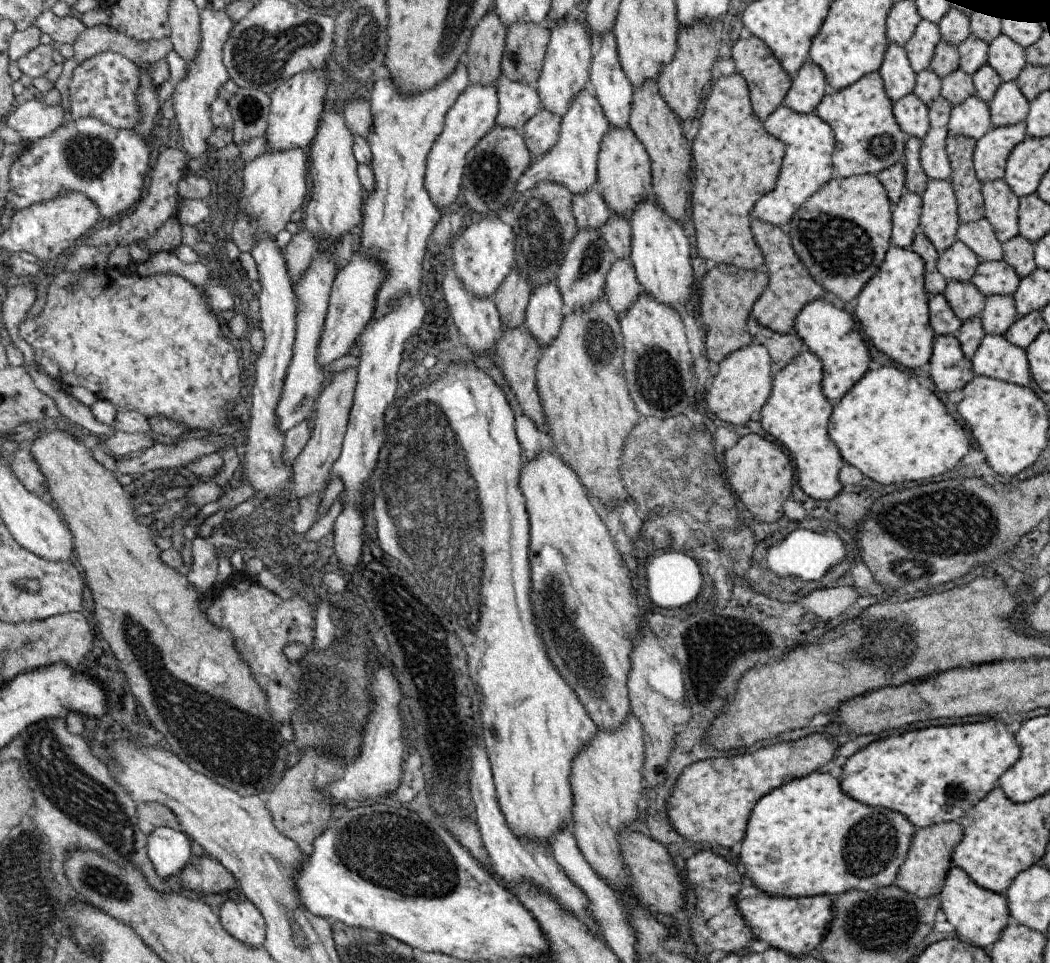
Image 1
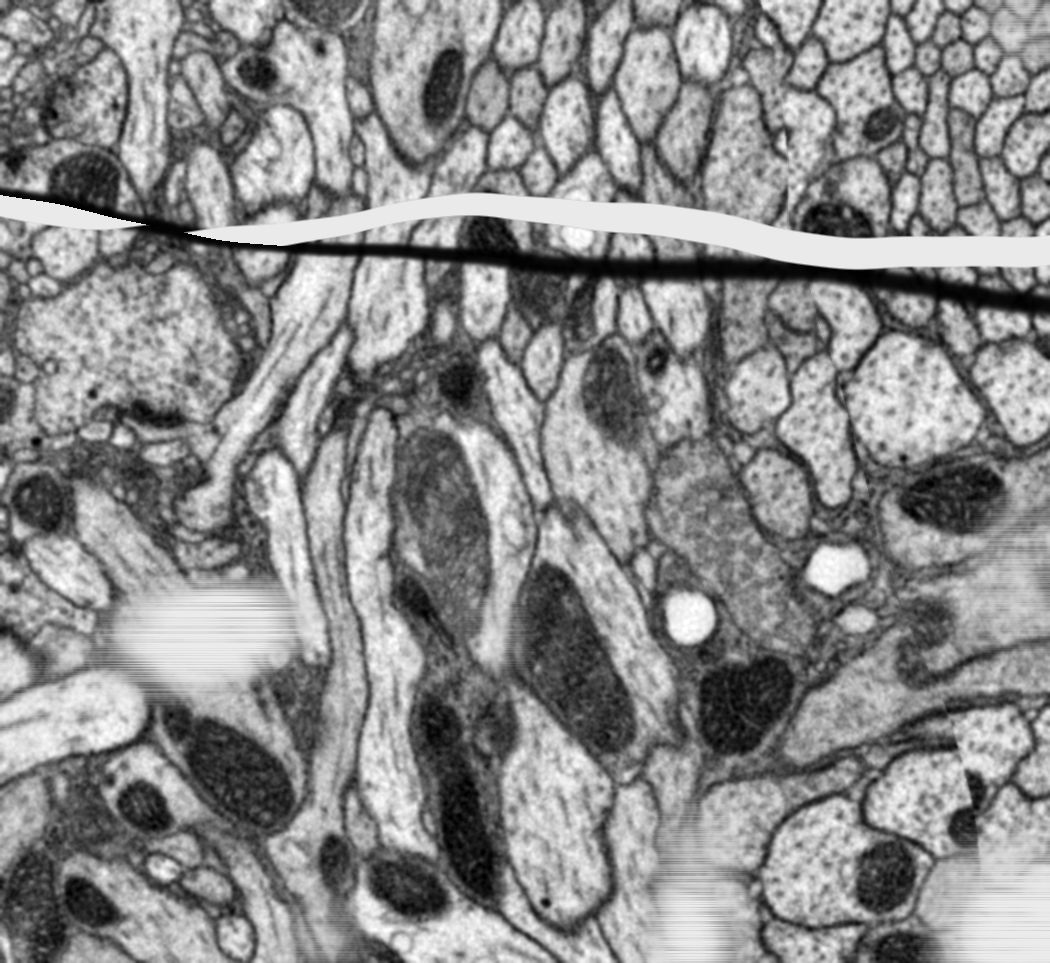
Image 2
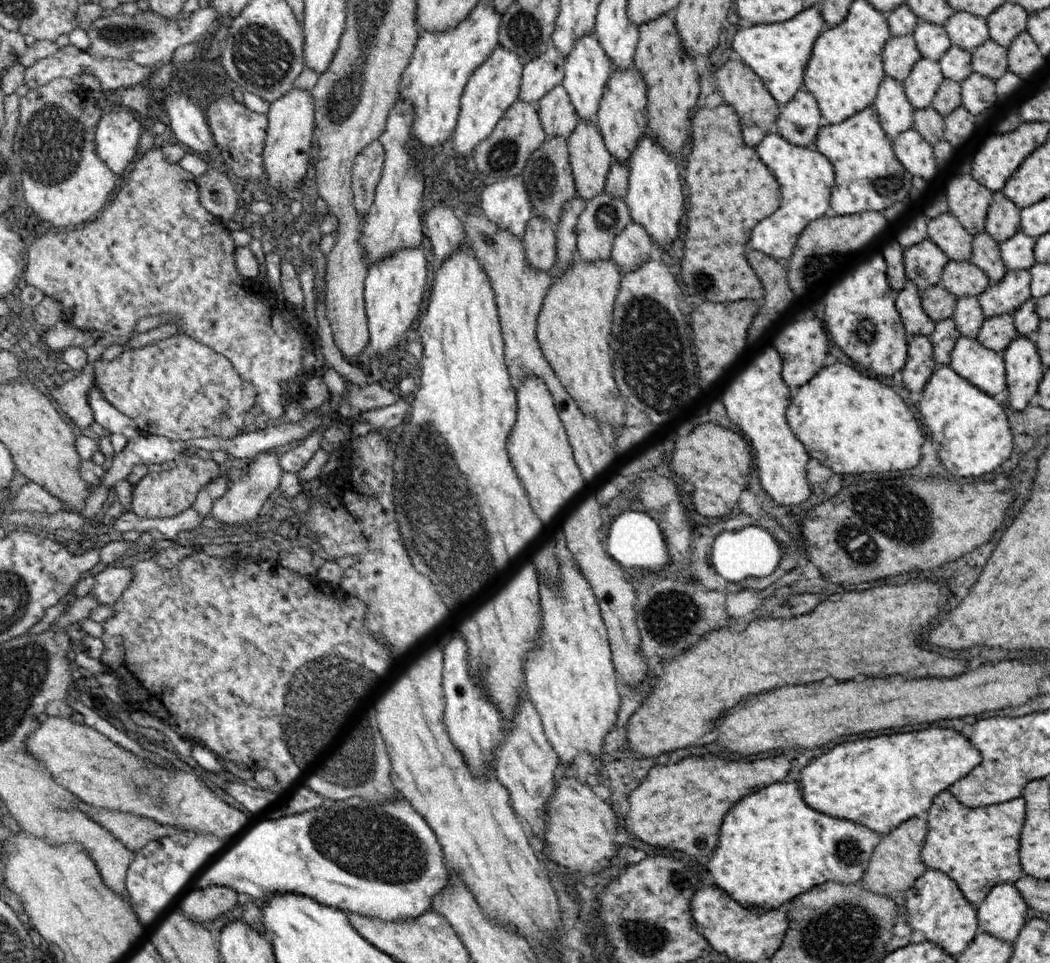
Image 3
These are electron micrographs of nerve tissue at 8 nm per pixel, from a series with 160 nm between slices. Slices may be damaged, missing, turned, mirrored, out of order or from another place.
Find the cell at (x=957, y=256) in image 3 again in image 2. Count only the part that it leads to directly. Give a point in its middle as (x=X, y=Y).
(x=980, y=223)

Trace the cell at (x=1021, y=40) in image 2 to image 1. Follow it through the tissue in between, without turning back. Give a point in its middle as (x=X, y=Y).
(x=1007, y=58)

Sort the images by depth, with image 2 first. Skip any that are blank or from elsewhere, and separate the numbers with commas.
2, 1, 3

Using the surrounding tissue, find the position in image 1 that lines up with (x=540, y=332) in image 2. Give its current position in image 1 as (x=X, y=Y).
(x=534, y=327)

